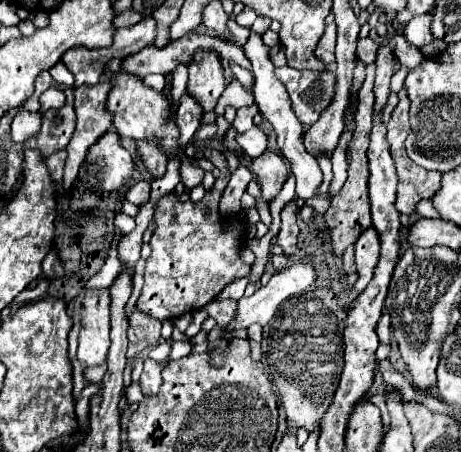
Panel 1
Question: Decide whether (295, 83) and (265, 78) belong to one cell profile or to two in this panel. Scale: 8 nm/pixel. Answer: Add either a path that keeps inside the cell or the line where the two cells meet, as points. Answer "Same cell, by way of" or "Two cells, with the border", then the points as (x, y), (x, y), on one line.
Two cells, with the border (276, 67), (277, 78), (285, 85), (289, 93), (293, 112), (297, 116), (298, 121), (302, 123)

